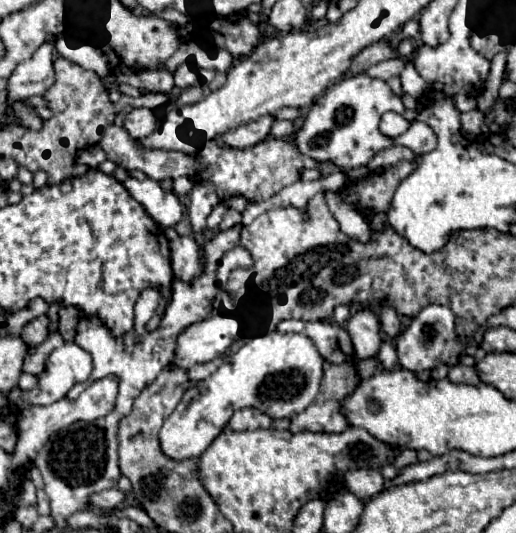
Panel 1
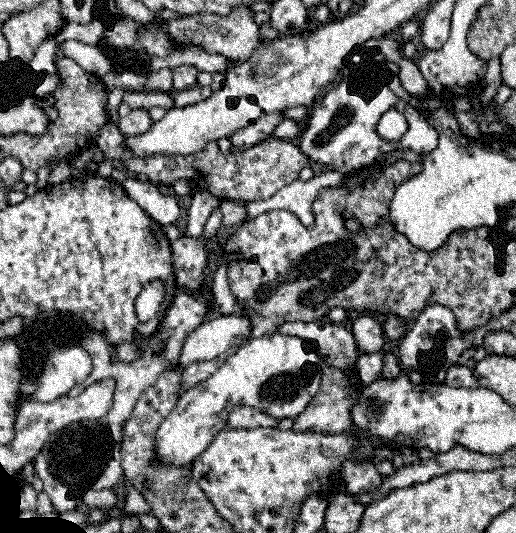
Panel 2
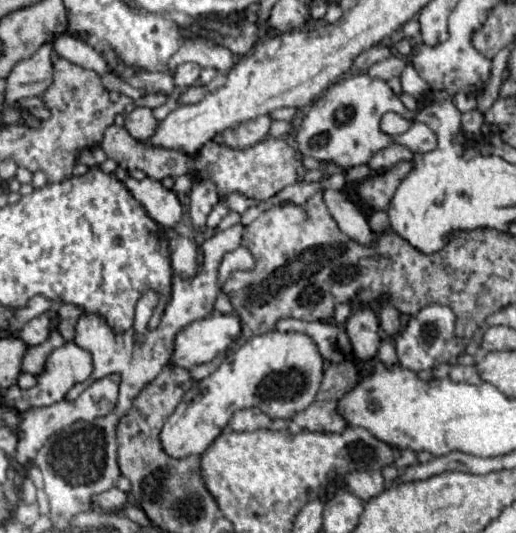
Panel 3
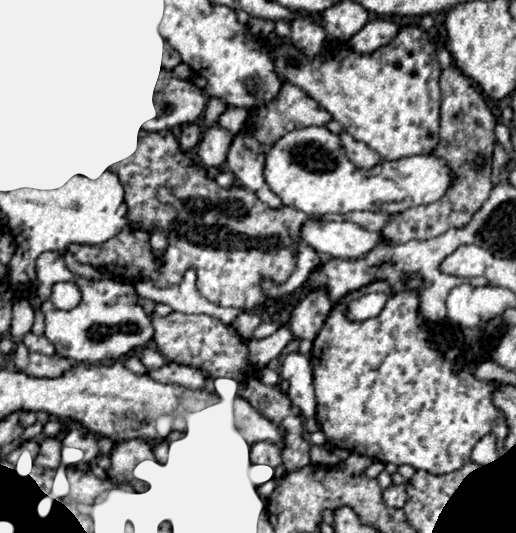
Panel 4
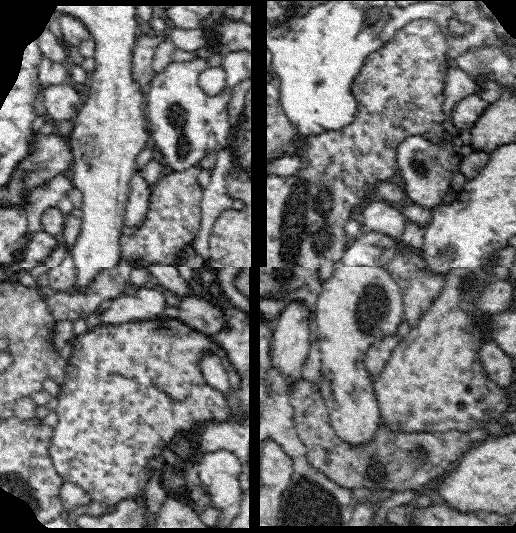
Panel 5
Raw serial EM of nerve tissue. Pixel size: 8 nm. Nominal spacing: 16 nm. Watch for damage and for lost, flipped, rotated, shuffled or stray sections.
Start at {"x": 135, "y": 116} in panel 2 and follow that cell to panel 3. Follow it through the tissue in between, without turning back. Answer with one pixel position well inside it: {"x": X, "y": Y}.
{"x": 141, "y": 124}

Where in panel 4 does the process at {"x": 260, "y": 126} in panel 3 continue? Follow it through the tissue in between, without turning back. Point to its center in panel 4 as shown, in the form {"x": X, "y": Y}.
{"x": 185, "y": 375}

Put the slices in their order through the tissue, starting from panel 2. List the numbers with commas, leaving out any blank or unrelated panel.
2, 4, 5, 1, 3

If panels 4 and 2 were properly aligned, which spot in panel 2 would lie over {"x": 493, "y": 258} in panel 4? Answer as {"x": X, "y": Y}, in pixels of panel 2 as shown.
{"x": 78, "y": 418}

